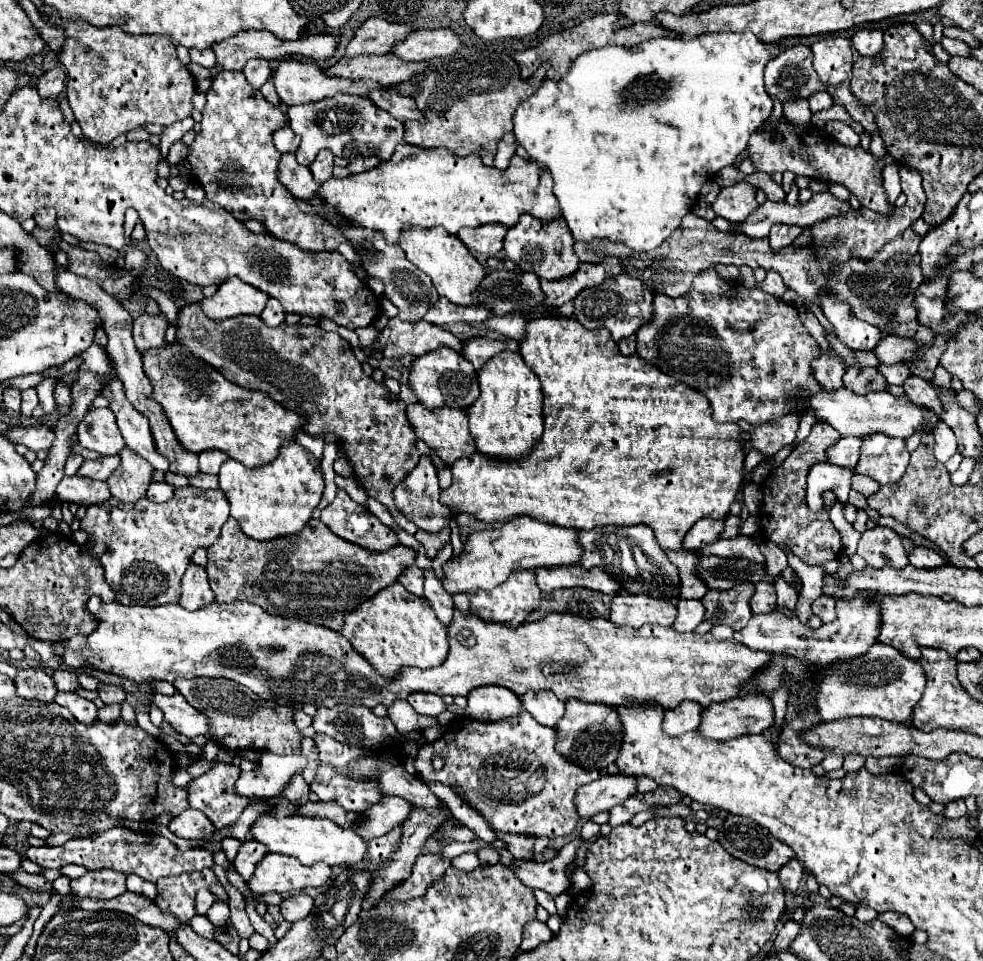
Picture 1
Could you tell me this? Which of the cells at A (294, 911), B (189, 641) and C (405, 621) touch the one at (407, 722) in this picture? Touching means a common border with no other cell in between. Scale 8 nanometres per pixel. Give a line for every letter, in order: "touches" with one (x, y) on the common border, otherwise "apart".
A: apart
B: touches (397, 700)
C: apart

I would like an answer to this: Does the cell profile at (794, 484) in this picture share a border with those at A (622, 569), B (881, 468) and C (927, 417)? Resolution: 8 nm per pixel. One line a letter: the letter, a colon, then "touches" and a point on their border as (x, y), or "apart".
A: apart
B: apart
C: touches (831, 426)

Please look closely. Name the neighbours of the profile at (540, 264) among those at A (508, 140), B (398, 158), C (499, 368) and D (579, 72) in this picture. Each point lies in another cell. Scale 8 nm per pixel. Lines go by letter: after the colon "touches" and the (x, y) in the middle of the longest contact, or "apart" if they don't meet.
A: apart
B: touches (535, 219)
C: apart
D: touches (569, 228)

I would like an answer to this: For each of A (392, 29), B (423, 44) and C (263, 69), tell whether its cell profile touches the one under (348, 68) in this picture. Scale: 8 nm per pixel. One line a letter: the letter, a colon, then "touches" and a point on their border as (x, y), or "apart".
A: touches (368, 54)
B: touches (409, 61)
C: apart

